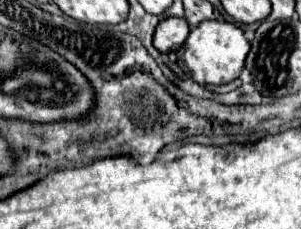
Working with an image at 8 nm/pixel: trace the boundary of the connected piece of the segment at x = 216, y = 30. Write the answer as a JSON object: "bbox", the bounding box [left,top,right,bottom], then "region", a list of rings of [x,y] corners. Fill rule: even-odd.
{"bbox":[183,20,251,84],"region":[[[207,20],[191,30],[185,42],[183,64],[189,78],[193,78],[199,84],[229,84],[235,78],[239,78],[249,50],[251,44],[237,24],[225,20]]]}

